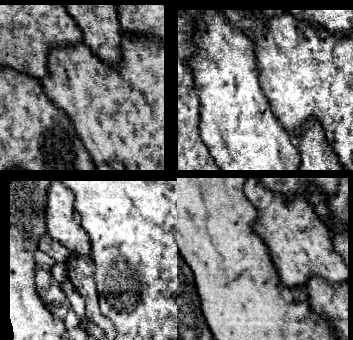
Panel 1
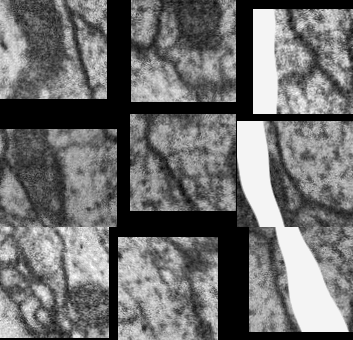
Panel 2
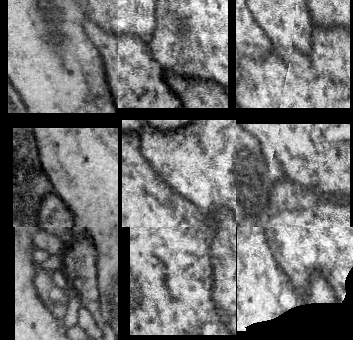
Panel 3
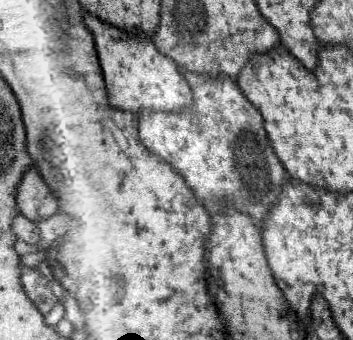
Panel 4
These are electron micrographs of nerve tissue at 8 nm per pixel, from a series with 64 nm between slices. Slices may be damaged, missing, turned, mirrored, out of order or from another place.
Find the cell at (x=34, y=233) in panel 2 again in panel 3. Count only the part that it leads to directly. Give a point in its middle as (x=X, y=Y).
(x=79, y=265)

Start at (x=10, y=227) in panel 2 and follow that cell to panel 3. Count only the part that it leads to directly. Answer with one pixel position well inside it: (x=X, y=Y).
(x=47, y=242)

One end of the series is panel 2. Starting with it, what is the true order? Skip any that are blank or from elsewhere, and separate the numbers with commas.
2, 4, 3, 1

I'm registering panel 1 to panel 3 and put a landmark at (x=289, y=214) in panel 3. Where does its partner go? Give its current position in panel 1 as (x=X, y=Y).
(x=293, y=56)

